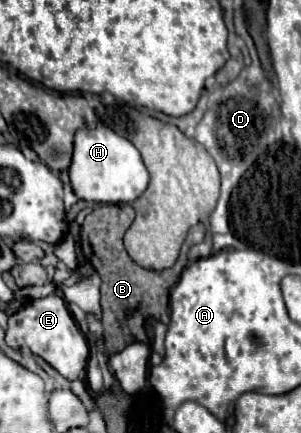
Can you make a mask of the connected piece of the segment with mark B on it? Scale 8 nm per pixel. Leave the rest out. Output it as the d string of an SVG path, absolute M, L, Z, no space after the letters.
M103 204L95 208L81 226L81 250L101 278L101 312L103 312L103 340L111 354L121 352L133 342L137 334L137 320L155 316L169 322L169 292L177 284L187 266L187 250L181 250L177 264L165 272L153 272L137 266L123 248L123 234L133 224L135 210L129 204Z

